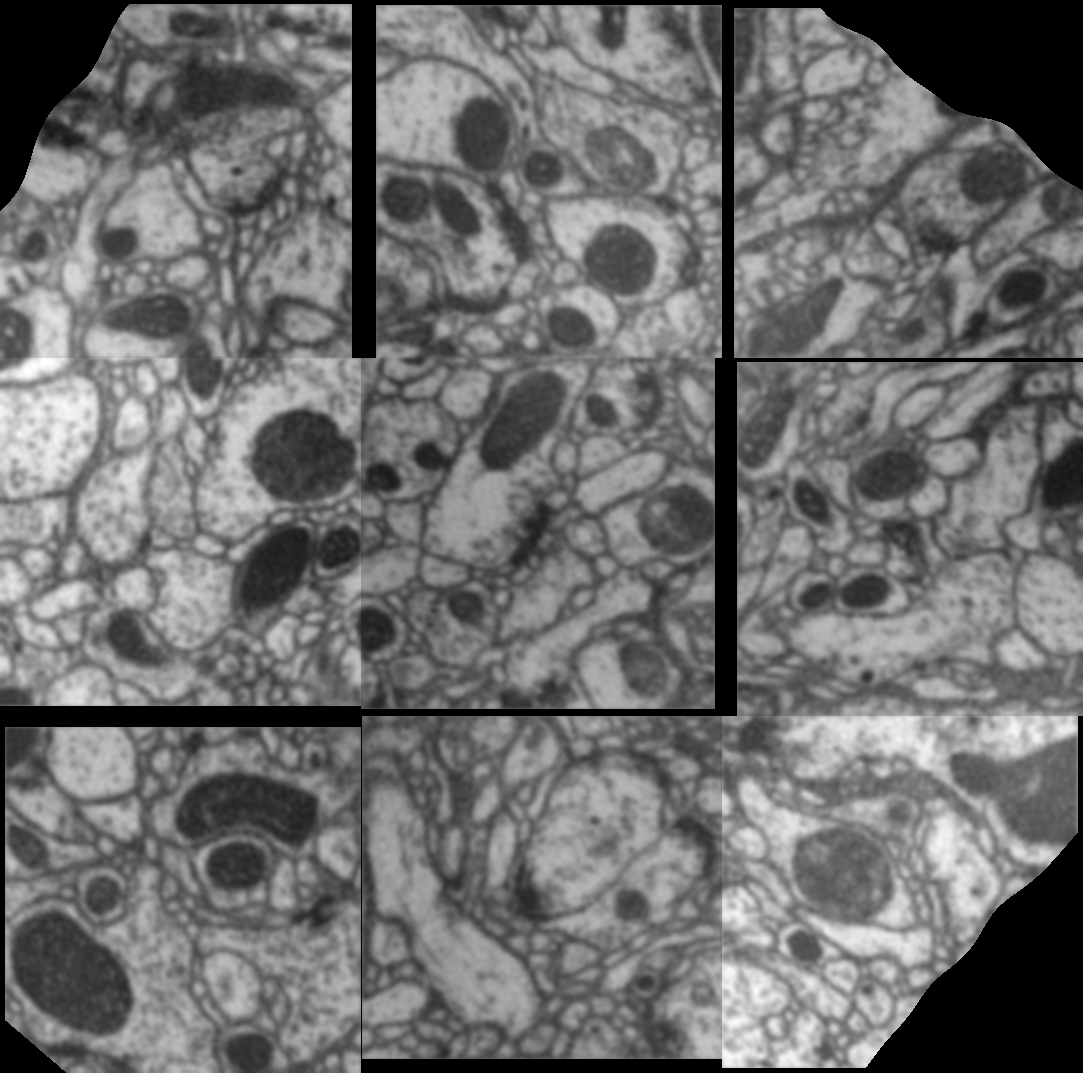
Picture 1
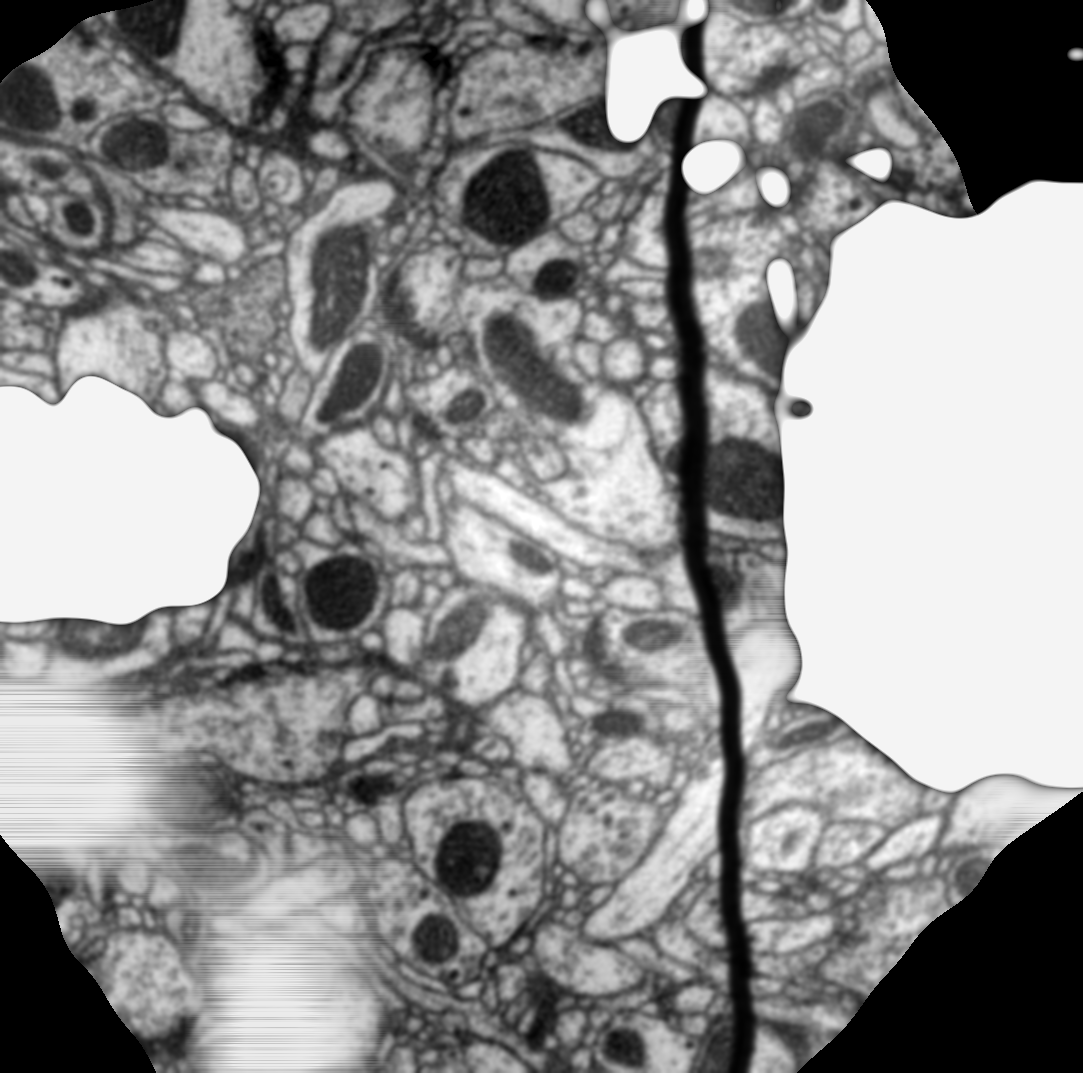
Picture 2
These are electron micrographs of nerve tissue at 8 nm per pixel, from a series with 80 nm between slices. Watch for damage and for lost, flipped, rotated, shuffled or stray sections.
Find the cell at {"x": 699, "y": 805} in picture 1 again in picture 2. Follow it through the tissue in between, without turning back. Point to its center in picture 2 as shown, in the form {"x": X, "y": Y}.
{"x": 362, "y": 828}

